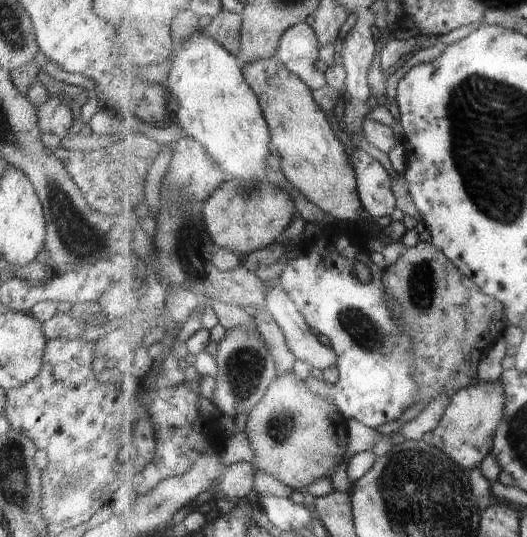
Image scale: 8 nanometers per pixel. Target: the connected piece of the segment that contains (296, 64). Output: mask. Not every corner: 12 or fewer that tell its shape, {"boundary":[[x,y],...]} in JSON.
{"boundary":[[301,23],[285,33],[277,56],[313,91],[327,86],[317,66],[317,30]]}

